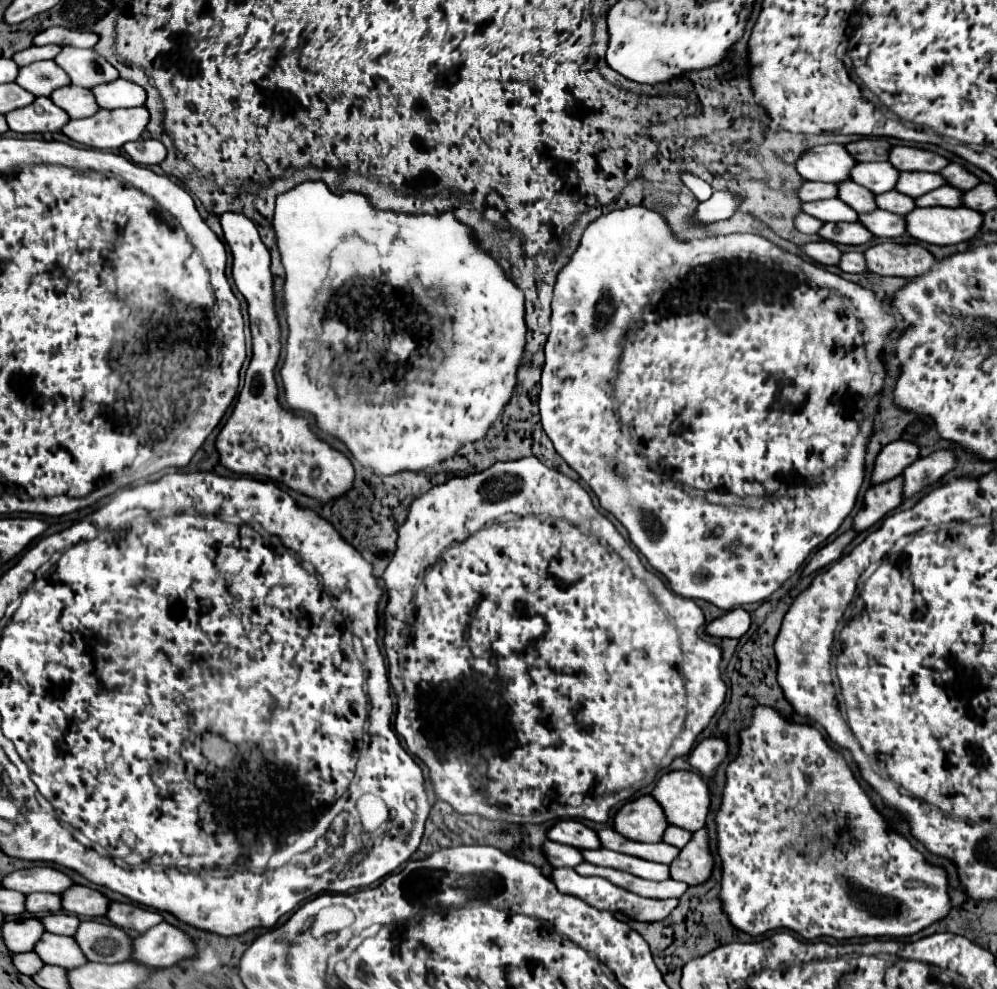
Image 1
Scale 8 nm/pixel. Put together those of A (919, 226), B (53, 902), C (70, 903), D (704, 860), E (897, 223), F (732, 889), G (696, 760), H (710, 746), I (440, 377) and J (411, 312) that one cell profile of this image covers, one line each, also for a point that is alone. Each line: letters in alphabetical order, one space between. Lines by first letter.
A
B
C
D
E
F
G H
I J

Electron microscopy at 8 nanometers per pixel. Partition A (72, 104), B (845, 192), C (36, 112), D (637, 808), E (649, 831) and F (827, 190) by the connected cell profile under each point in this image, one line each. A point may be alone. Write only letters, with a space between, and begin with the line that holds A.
A
B
C
D E
F

